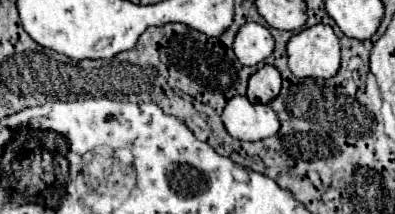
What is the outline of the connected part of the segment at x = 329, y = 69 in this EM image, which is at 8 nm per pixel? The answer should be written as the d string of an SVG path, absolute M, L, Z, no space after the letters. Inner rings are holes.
M326 24L294 34L288 42L288 66L298 78L332 78L340 70L340 44Z

